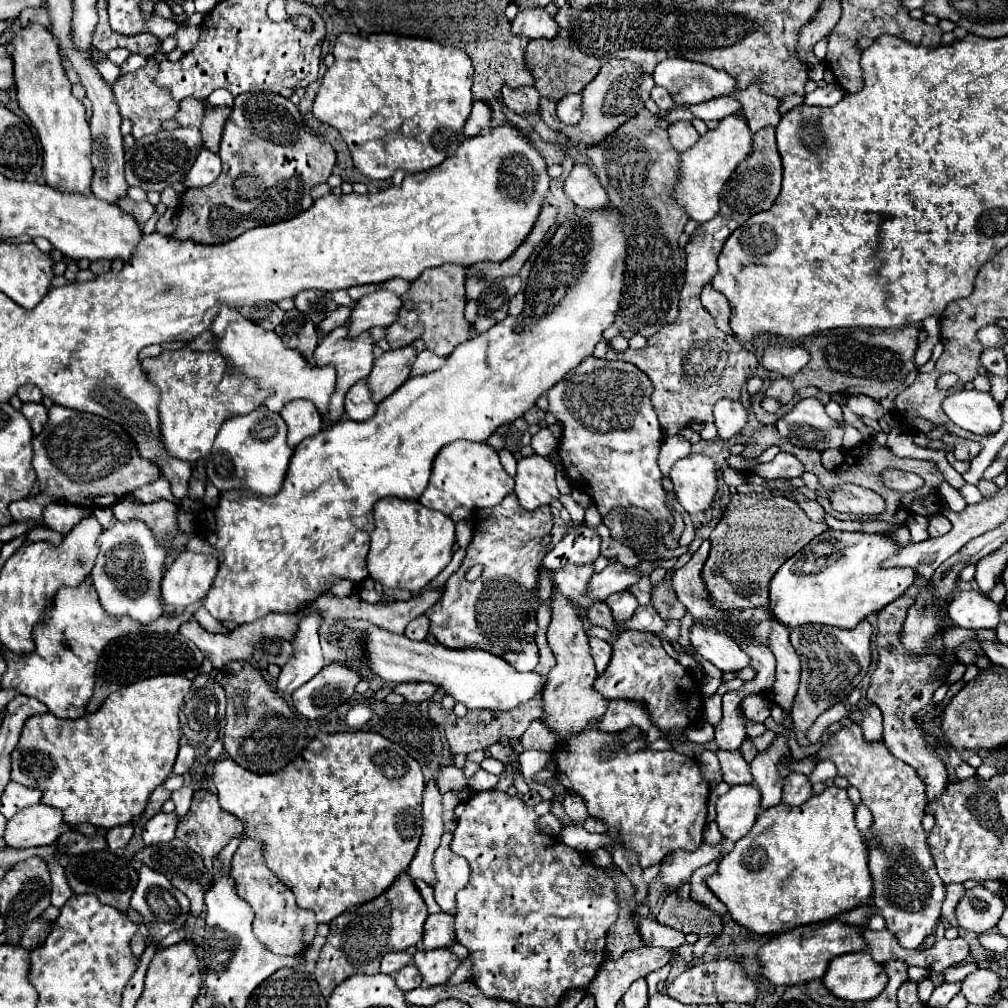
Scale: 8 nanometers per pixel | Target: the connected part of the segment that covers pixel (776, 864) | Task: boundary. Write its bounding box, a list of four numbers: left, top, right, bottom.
[706,785,872,935]

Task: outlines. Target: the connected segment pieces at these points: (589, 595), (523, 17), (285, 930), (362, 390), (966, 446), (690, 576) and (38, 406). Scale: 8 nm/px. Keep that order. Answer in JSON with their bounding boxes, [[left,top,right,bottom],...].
[[586,563,640,601],[512,9,558,39],[230,837,318,955],[344,381,376,421],[942,435,982,461],[672,541,726,621],[22,403,48,435]]

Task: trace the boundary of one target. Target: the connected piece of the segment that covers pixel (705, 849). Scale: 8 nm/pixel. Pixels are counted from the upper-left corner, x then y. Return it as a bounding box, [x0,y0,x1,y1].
[658,843,722,887]

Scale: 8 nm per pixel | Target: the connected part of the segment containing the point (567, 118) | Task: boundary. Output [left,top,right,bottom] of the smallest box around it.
[556,95,582,125]

